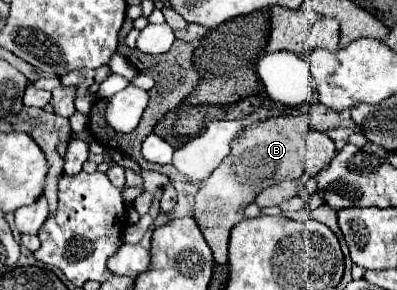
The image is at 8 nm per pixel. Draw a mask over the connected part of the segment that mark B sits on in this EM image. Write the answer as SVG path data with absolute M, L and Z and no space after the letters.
M280 115L280 117L268 117L264 121L254 121L252 125L244 127L244 131L232 141L232 151L230 155L218 165L218 169L202 183L198 195L196 195L196 205L194 205L194 219L208 243L208 247L212 249L212 255L214 255L214 263L226 263L228 261L228 237L230 237L230 231L232 227L242 219L242 211L246 205L250 205L256 195L266 189L268 185L276 185L284 179L298 179L300 175L306 175L306 177L316 177L320 169L324 169L330 159L332 159L332 153L334 153L334 141L314 129L314 127L308 127L308 135L306 135L306 141L308 141L308 153L306 153L306 171L304 171L304 163L302 163L302 153L300 149L304 149L304 131L306 127L298 129L298 117L288 117L288 115Z

